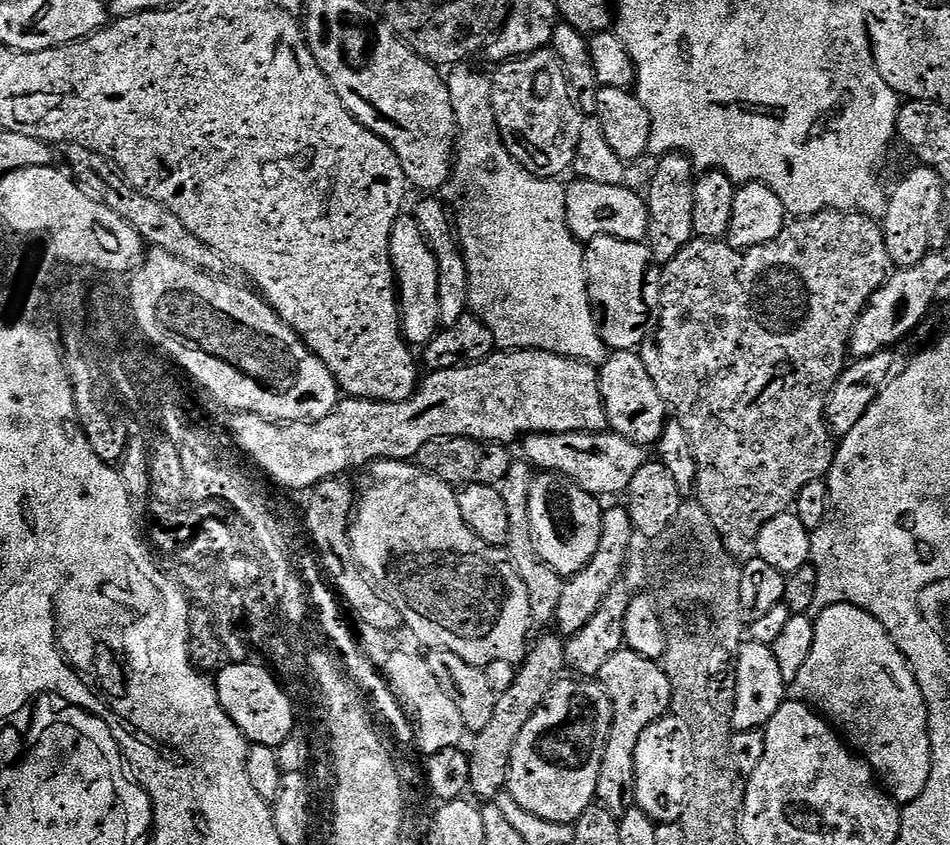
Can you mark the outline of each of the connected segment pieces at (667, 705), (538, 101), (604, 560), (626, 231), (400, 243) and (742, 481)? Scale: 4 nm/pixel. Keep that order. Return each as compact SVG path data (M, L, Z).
M622 650L602 666L598 680L608 700L612 703L612 729L606 746L606 754L602 754L602 770L598 770L598 786L596 787L595 803L609 811L617 818L636 807L636 775L634 774L634 750L638 746L638 738L655 720L669 715L672 706L672 687L663 667L652 660L647 660L636 650Z
M551 47L538 50L529 56L520 56L516 60L507 60L505 64L499 65L491 73L492 77L492 109L494 110L494 118L496 119L496 128L500 132L500 141L504 143L504 148L511 156L525 168L532 176L536 176L539 180L554 180L563 177L563 172L566 173L571 169L576 151L578 150L578 138L582 134L582 122L585 117L582 115L572 94L572 88L568 85L568 79L564 73L562 62L557 58L556 53L552 51Z
M627 507L603 509L602 530L598 538L598 550L594 550L594 558L580 572L575 572L573 576L567 577L564 589L562 590L562 602L558 602L556 611L555 627L561 637L573 636L590 618L594 618L594 610L602 606L602 598L610 594L614 585L621 583L624 572L624 563L628 560L628 547L632 544L634 529L632 519Z
M579 178L573 179L573 184L570 183L565 187L564 193L566 194L566 218L568 219L568 225L572 231L572 235L581 242L587 242L598 238L599 236L609 236L610 238L622 238L623 240L638 240L641 242L647 241L648 238L648 202L643 195L640 196L634 189L628 188L624 184L618 186L606 186L603 182L590 182L589 180L582 180Z
M401 214L394 222L394 230L390 234L390 258L398 285L402 335L409 345L427 345L441 327L438 314L438 266L432 247L422 234L415 215Z
M829 210L819 212L813 216L802 216L793 219L791 222L785 223L784 229L778 234L778 238L774 238L762 246L754 246L753 248L743 250L730 247L724 240L702 240L694 238L673 260L669 260L667 264L663 265L660 274L660 315L658 317L658 327L653 331L651 337L640 345L638 351L642 362L646 362L646 371L650 373L650 378L654 378L654 386L658 386L658 394L662 394L665 404L668 405L669 413L680 423L682 430L686 430L686 434L690 438L690 446L694 450L694 458L696 459L696 487L694 489L694 496L702 506L704 513L708 515L708 520L714 526L714 530L720 535L720 543L723 544L724 551L727 552L729 556L737 558L747 557L749 553L755 549L759 531L762 530L772 518L777 518L778 515L787 513L789 509L795 505L796 499L799 497L799 492L804 487L809 486L815 480L823 481L825 477L827 477L828 471L832 468L832 463L836 457L838 444L828 427L828 421L824 419L826 402L828 401L828 397L832 395L834 382L838 382L838 378L845 370L846 361L849 359L850 345L852 343L852 328L856 325L856 319L864 313L864 307L868 304L868 300L884 285L889 275L890 261L886 254L883 227L881 227L873 217L866 216L864 213L855 210L850 212Z

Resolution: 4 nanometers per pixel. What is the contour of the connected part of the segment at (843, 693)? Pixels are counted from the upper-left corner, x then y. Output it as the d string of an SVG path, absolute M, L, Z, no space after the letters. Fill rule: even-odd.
M852 604L830 606L815 617L814 623L814 650L810 650L806 666L798 670L798 678L790 685L791 699L804 701L827 717L837 729L845 728L852 732L846 736L847 743L863 757L897 805L916 800L922 790L926 790L926 782L930 778L932 747L928 737L928 707L924 704L922 690L908 659L898 650L882 622Z

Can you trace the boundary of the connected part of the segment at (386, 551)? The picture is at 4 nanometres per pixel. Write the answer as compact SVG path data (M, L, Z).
M378 460L371 465L370 471L372 485L361 496L359 493L348 526L348 543L355 567L398 610L403 627L409 628L425 644L425 649L453 652L458 658L477 666L490 662L519 665L529 643L532 611L526 586L507 551L493 548L475 536L462 518L454 489L429 472L423 472L415 463Z

